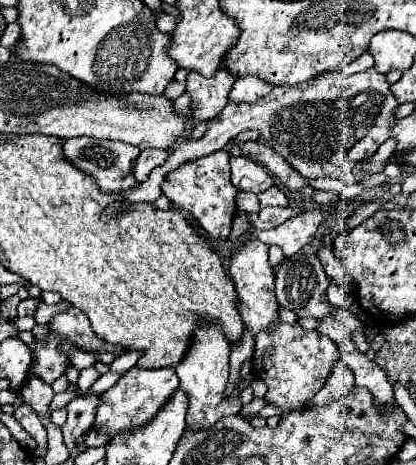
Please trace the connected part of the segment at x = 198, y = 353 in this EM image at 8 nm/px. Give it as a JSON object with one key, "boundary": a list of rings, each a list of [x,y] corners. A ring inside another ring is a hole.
{"boundary":[[[217,325],[197,329],[197,333],[193,335],[193,345],[189,347],[185,359],[175,367],[175,371],[181,379],[181,389],[189,399],[185,417],[189,429],[199,431],[205,427],[213,427],[221,417],[237,415],[241,411],[241,401],[237,395],[231,399],[223,395],[229,379],[229,341],[221,333],[221,329],[217,329]]]}

